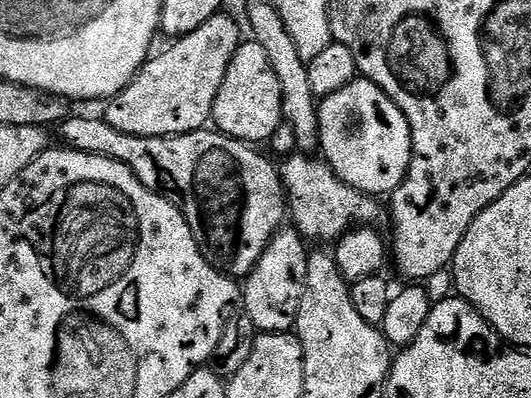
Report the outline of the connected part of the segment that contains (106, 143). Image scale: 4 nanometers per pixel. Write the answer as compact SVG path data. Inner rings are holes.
M69 116L59 123L60 138L69 150L86 152L94 156L106 156L126 164L136 173L137 180L146 188L160 194L174 208L182 212L186 224L190 224L190 232L194 232L194 240L206 256L206 260L215 270L227 274L233 280L243 280L258 264L262 252L270 244L270 240L286 222L286 195L284 182L280 179L277 163L271 157L263 158L259 149L247 142L239 142L227 134L212 128L192 130L188 134L174 136L130 136L126 132L118 132L118 128L110 128L110 124L102 116L96 118L75 118Z

